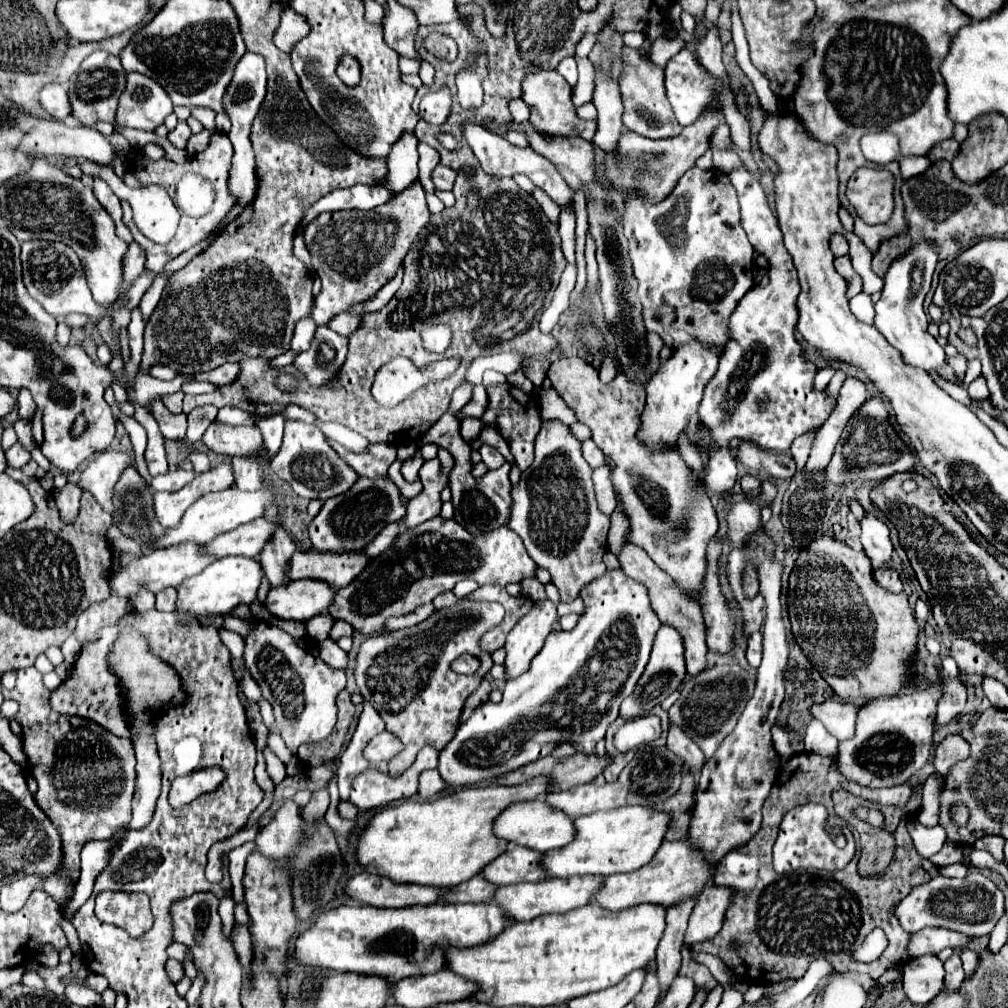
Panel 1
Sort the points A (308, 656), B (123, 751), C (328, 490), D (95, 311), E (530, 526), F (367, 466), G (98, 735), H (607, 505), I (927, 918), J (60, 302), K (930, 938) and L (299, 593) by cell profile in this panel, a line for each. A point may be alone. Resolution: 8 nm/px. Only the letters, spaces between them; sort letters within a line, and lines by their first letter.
A
B G
C
D J
E
F
H
I
K
L

